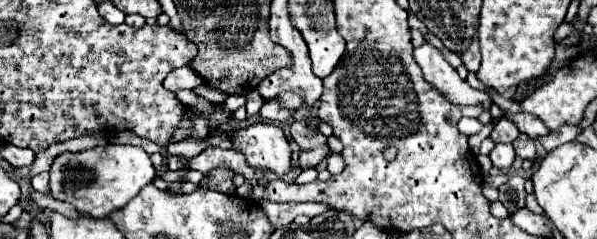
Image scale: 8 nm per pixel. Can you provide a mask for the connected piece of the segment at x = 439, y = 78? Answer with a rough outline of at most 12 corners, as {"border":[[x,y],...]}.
{"border":[[423,42],[413,50],[427,82],[451,102],[483,104],[489,94],[459,78],[441,50]]}

